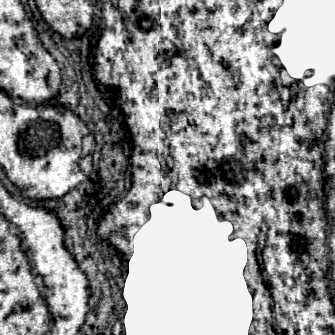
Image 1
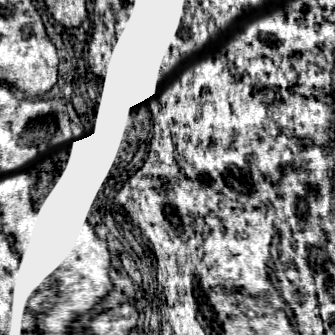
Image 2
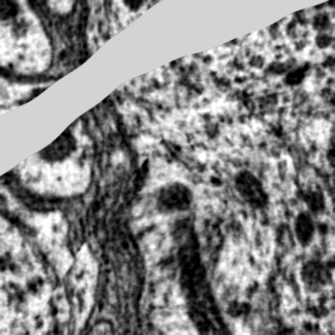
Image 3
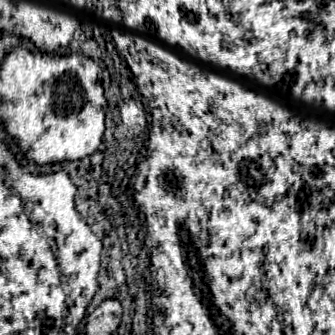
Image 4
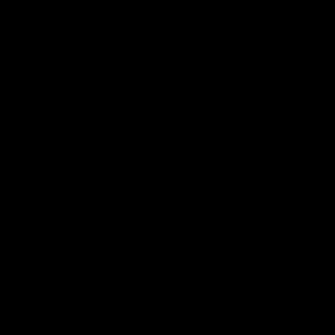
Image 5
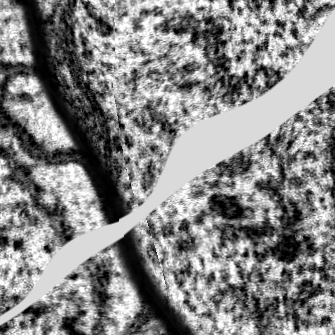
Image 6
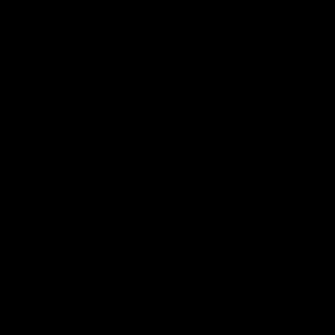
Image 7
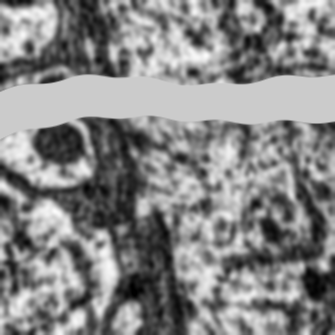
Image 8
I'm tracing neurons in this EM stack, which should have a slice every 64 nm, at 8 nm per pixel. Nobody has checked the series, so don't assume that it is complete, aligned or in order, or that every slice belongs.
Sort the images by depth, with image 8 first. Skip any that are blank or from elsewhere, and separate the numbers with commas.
8, 6, 4, 3, 2, 1

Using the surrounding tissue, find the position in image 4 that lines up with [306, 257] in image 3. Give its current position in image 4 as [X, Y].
[302, 220]

